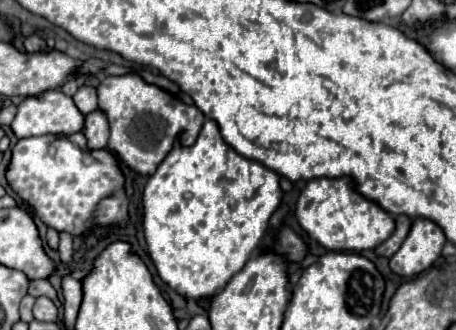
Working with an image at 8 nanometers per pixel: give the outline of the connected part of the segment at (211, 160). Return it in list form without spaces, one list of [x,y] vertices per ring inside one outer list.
[[[206,118],[196,142],[182,146],[174,142],[172,152],[162,160],[158,170],[148,178],[142,206],[144,206],[144,236],[150,258],[160,278],[184,298],[208,298],[222,290],[230,278],[244,268],[260,238],[268,230],[270,216],[282,202],[280,176],[228,146],[212,118]]]

